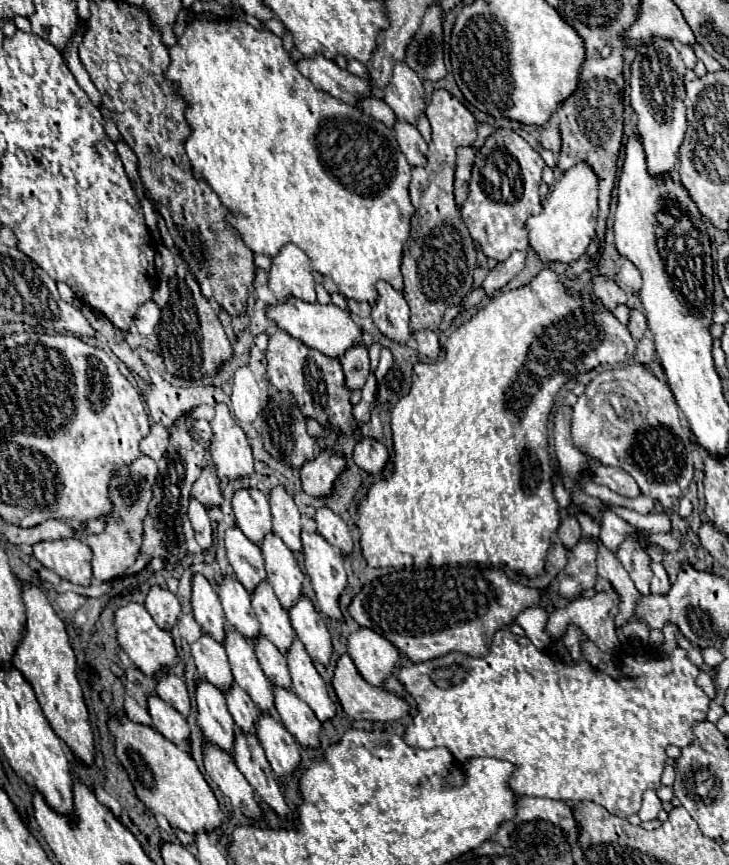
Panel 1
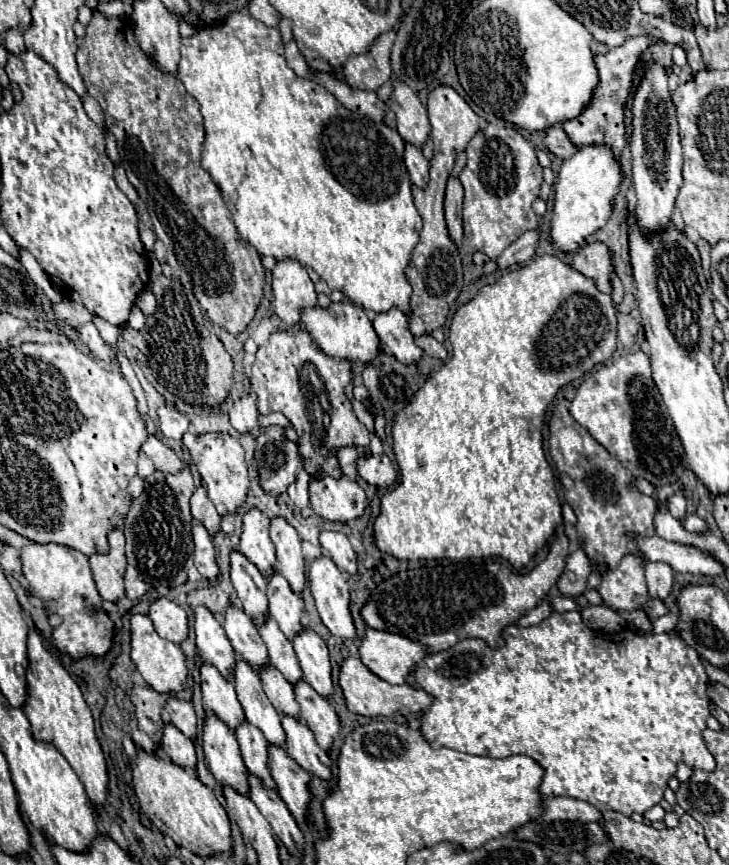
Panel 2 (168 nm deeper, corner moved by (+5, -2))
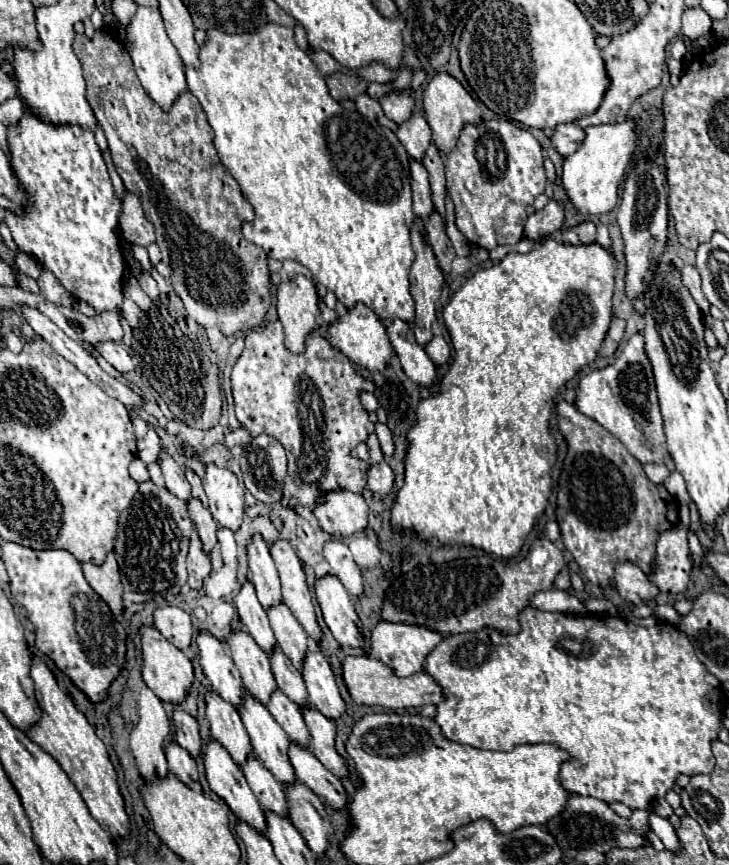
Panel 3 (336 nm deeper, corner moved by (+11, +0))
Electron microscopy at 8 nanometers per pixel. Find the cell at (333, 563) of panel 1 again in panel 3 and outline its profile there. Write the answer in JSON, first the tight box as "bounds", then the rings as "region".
{"bounds":[314,576,362,648],"region":[[[322,576],[316,578],[314,588],[324,622],[328,624],[332,636],[342,646],[352,648],[362,646],[362,634],[360,634],[362,624],[354,612],[354,604],[342,582],[336,576]]]}

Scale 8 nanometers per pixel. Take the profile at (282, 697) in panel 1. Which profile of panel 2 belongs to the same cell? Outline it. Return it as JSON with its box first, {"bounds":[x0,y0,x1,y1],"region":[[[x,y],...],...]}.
{"bounds":[282,716,332,780],"region":[[[282,716],[282,726],[286,732],[286,752],[296,760],[306,772],[320,780],[332,780],[332,762],[328,754],[316,744],[312,730],[296,718]]]}

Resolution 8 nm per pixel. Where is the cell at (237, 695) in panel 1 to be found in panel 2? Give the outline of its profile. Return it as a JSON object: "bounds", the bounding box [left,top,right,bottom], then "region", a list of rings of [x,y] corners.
{"bounds":[236,722,276,790],"region":[[[244,722],[236,728],[236,738],[244,756],[244,764],[252,776],[262,780],[262,784],[268,790],[276,790],[276,784],[272,780],[270,768],[268,768],[268,742],[262,736],[258,728]]]}

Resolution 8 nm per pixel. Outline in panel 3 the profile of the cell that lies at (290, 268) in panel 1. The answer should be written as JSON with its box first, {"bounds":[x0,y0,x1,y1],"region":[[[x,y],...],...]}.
{"bounds":[276,274,318,354],"region":[[[298,274],[292,280],[286,278],[278,286],[276,294],[278,318],[284,326],[286,348],[294,354],[304,352],[304,338],[316,326],[318,314],[318,296],[314,282]]]}

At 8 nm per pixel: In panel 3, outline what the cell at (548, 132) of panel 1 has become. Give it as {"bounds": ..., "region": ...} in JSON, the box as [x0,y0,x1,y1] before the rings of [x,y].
{"bounds":[550,122,584,156],"region":[[[572,122],[570,124],[558,124],[550,136],[552,146],[562,156],[570,156],[572,152],[576,152],[576,148],[582,144],[582,140],[584,140],[584,130]]]}

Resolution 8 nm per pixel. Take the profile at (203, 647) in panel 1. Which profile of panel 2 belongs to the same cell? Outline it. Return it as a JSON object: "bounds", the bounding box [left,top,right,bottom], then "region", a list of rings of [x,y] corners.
{"bounds":[200,664,244,732],"region":[[[202,664],[200,676],[202,700],[206,710],[214,712],[234,732],[234,726],[238,726],[238,722],[244,722],[244,712],[236,698],[234,686],[228,680],[224,680],[220,672],[210,664]]]}

